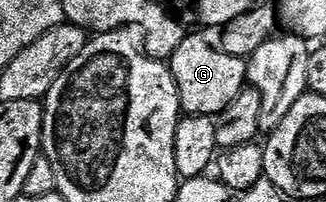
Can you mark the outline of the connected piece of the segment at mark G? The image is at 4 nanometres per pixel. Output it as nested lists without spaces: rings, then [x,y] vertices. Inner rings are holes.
[[[188,35],[177,45],[170,66],[180,94],[180,109],[185,116],[219,116],[226,105],[244,90],[248,77],[248,65],[243,58],[231,56],[219,46],[211,47],[200,35]]]

